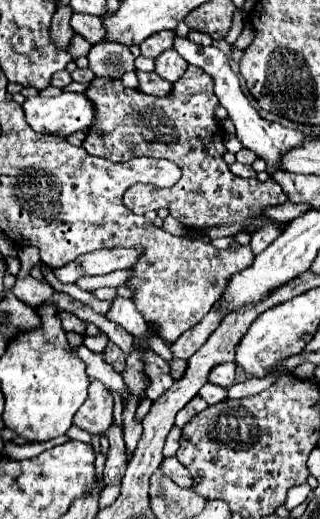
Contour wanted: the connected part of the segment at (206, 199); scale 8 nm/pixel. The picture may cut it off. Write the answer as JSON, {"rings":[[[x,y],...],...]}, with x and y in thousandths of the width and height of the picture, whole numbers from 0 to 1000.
{"rings":[[[588,127],[575,146],[538,162],[538,177],[519,189],[488,189],[463,185],[438,173],[394,170],[381,154],[350,154],[350,150],[294,150],[269,173],[275,185],[288,185],[288,197],[300,200],[300,231],[288,235],[288,247],[275,250],[275,262],[263,270],[263,285],[288,301],[313,301],[350,312],[388,312],[419,301],[475,301],[475,304],[525,304],[550,312],[569,328],[569,343],[556,347],[550,358],[538,362],[488,362],[488,358],[413,358],[388,374],[388,393],[419,408],[419,412],[456,412],[463,405],[500,405],[525,401],[531,416],[544,416],[556,428],[569,428],[581,439],[650,439],[675,432],[769,432],[763,447],[788,451],[838,432],[869,435],[888,443],[906,428],[863,428],[825,408],[838,401],[856,401],[869,393],[900,389],[900,378],[881,370],[875,355],[856,343],[838,347],[806,347],[806,343],[744,343],[719,331],[713,316],[700,312],[700,254],[688,235],[669,224],[669,212],[688,204],[675,181],[669,181],[669,162],[663,150],[625,135],[619,127]]]}

